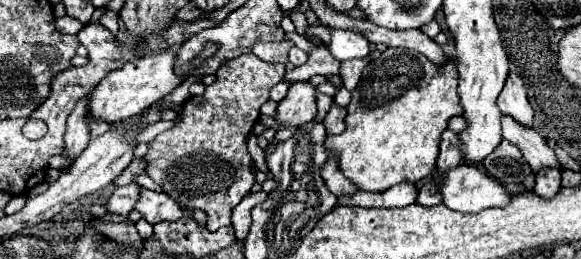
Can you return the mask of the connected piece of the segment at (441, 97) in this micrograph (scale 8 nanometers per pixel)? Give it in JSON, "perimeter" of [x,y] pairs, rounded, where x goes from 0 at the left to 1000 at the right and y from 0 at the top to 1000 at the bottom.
{"perimeter":[[[668,181],[627,266],[599,405],[596,506],[561,529],[561,575],[582,591],[589,668],[623,737],[654,745],[695,691],[723,699],[750,645],[757,521],[771,459],[795,436],[785,336],[788,274],[781,228],[750,251],[726,205]]]}

